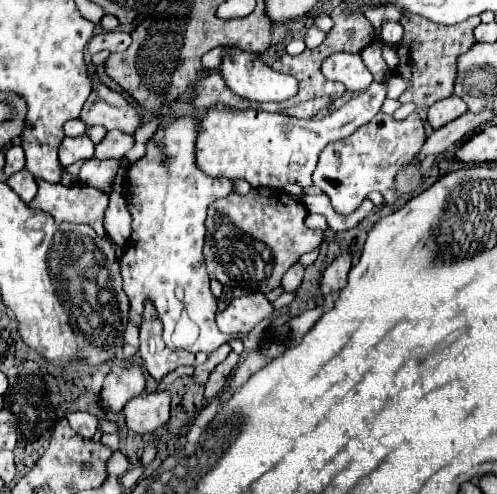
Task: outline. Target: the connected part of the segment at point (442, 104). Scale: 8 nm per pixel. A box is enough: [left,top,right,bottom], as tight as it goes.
[426,96,468,130]

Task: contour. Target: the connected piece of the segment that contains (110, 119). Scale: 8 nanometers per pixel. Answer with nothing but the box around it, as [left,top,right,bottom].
[80,84,142,132]

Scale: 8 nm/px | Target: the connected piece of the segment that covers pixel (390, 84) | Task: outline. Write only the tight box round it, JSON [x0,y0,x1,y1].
[385,75,410,99]

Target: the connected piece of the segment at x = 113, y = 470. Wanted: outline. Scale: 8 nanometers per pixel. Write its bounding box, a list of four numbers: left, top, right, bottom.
[106,452,128,478]

